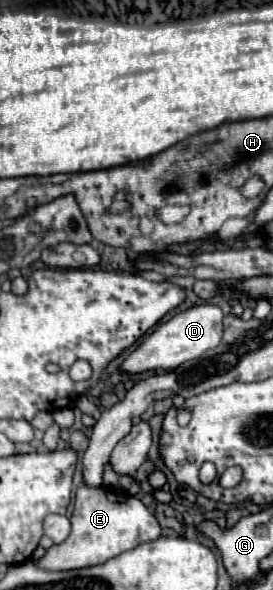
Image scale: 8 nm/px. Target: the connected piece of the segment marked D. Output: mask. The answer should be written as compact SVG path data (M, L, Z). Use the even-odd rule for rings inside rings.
M205 303L199 307L191 307L187 311L177 313L167 323L161 323L123 363L121 371L129 375L147 373L147 371L173 371L181 363L199 357L201 353L215 349L223 335L223 313L219 307Z

